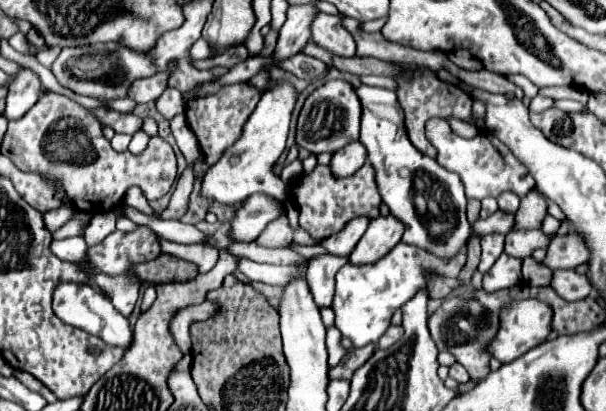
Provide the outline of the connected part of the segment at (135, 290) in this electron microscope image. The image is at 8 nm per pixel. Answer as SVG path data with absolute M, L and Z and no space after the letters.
M85 268L85 270L89 270L89 274L93 274L93 282L111 296L111 302L119 314L129 316L133 312L139 296L139 282L141 282L139 276L109 278L105 274L97 274L97 270L93 268Z

